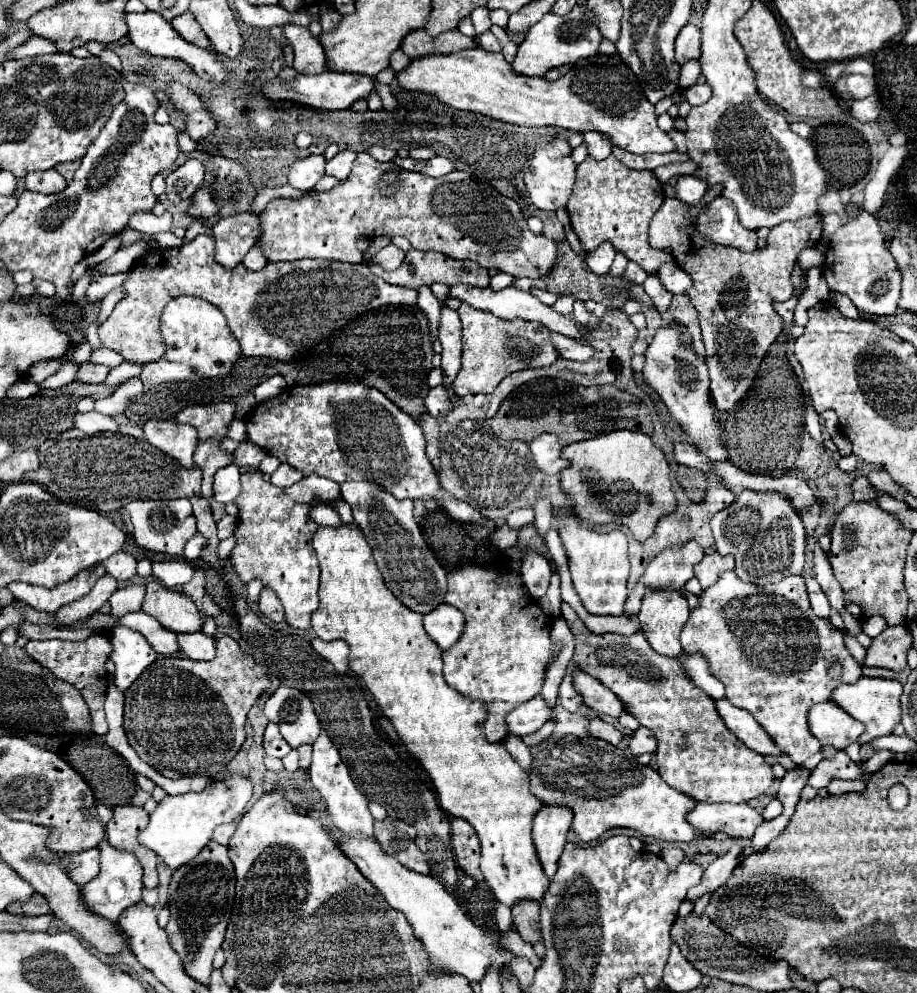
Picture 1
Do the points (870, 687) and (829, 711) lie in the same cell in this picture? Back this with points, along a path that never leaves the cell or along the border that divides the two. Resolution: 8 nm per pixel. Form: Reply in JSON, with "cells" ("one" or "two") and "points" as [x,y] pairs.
{"cells":"two","points":[[831,699],[843,710],[846,710],[847,714],[850,714],[855,720],[864,724],[864,732],[858,741]]}

